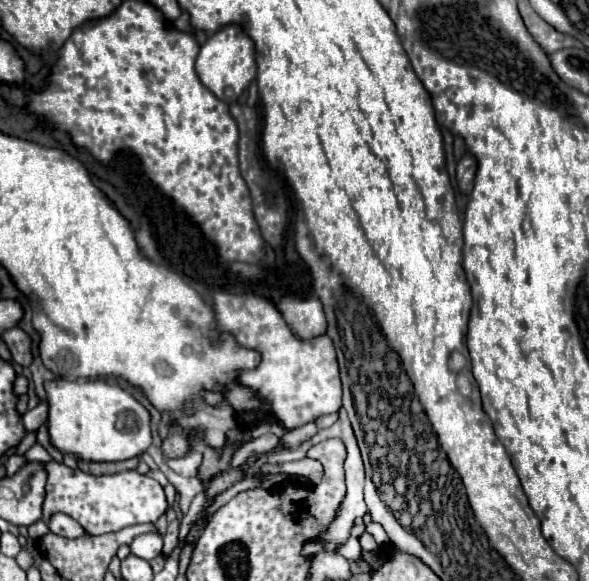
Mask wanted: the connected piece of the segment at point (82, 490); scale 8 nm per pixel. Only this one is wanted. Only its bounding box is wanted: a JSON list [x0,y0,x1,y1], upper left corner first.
[42,460,166,536]

